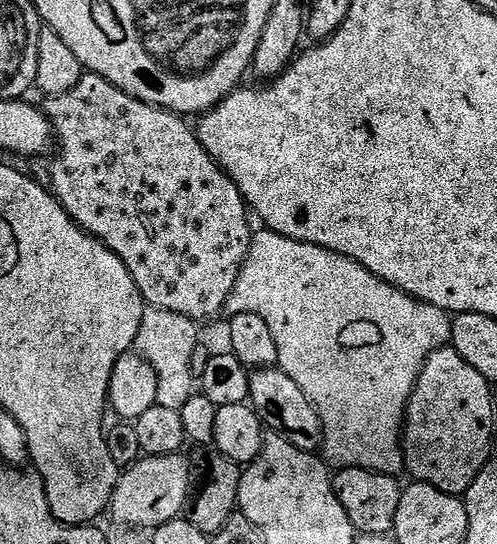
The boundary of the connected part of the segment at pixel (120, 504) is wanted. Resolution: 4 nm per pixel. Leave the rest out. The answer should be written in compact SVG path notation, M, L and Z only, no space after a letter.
M184 454L144 456L133 468L125 467L121 471L120 481L112 495L110 516L118 523L129 524L132 528L161 528L185 511L193 488L192 468Z

